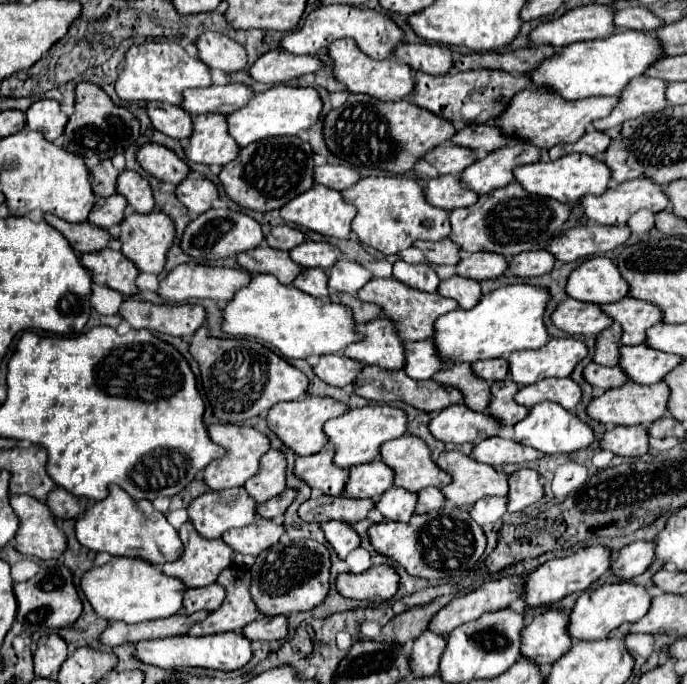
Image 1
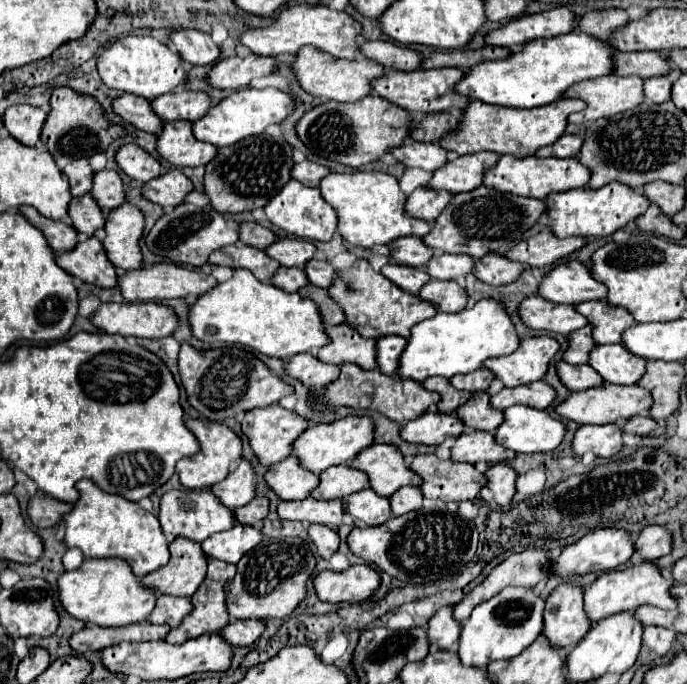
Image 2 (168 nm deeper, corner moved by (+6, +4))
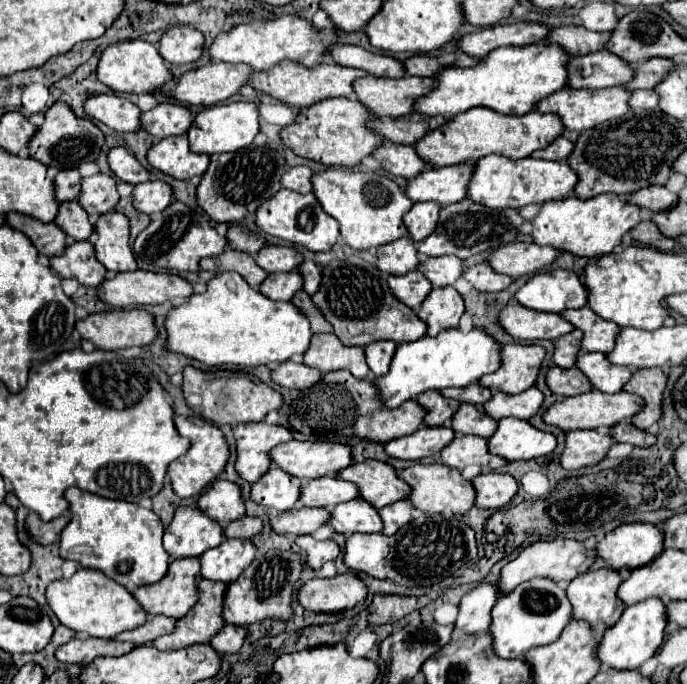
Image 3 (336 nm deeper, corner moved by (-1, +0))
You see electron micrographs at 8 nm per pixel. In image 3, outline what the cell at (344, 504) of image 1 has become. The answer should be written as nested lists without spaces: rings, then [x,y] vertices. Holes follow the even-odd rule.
[[[300,505],[290,511],[272,515],[270,523],[272,529],[282,535],[310,535],[326,525],[326,517],[330,517],[328,509],[306,509],[304,505]]]

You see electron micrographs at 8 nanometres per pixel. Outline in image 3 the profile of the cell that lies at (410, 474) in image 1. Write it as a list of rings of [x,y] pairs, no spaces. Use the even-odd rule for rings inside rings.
[[[376,459],[352,463],[336,477],[356,483],[360,489],[360,497],[370,501],[376,509],[382,509],[384,505],[390,505],[400,499],[408,499],[412,493],[410,485],[406,485],[406,481],[398,477],[392,465]]]

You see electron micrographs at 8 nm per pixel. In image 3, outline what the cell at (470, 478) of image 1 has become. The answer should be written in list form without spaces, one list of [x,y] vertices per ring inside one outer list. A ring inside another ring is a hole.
[[[416,461],[408,469],[400,471],[400,477],[412,487],[410,501],[416,509],[422,509],[426,513],[442,513],[448,507],[454,513],[464,515],[474,507],[474,497],[476,497],[474,485],[470,481],[466,481],[458,469],[452,469],[452,467],[440,465],[440,463]]]

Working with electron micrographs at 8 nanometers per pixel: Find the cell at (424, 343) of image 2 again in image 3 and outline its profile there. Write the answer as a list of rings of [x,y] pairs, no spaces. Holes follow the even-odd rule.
[[[474,327],[468,333],[460,329],[444,329],[442,333],[430,337],[424,335],[418,341],[402,343],[390,363],[388,375],[376,377],[374,383],[380,389],[380,399],[386,407],[400,407],[408,399],[416,399],[428,389],[444,387],[464,387],[476,383],[482,375],[494,373],[502,359],[502,345],[482,327]]]

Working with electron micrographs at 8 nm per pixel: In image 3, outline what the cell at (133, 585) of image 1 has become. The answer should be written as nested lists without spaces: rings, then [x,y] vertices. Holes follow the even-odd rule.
[[[78,569],[70,579],[52,581],[46,589],[46,599],[62,625],[76,633],[88,633],[90,637],[116,637],[118,633],[130,631],[148,619],[142,605],[134,601],[134,595],[124,585],[110,581],[110,577],[96,569]]]

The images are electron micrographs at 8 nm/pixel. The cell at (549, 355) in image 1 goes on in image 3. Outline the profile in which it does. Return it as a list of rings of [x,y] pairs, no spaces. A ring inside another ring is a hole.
[[[522,343],[504,345],[500,369],[482,377],[480,383],[492,391],[512,395],[522,393],[534,387],[544,357],[546,349],[542,345],[522,345]]]

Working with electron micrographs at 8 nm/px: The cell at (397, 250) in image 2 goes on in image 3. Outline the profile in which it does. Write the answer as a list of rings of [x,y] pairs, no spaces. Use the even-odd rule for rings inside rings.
[[[402,237],[390,245],[382,245],[376,251],[378,269],[390,275],[406,275],[418,267],[416,243],[410,237]]]

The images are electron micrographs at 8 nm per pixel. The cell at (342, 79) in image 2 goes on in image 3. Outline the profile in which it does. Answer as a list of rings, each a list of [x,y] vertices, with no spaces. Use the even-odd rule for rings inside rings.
[[[280,61],[270,71],[254,73],[254,77],[250,79],[248,85],[252,85],[254,89],[260,89],[292,107],[310,107],[310,105],[314,105],[314,101],[322,101],[322,99],[330,99],[330,97],[346,97],[346,99],[354,97],[354,89],[352,89],[354,81],[358,77],[366,77],[366,75],[368,73],[362,73],[362,69],[346,69],[344,65],[334,65],[334,63],[304,67],[294,61]]]

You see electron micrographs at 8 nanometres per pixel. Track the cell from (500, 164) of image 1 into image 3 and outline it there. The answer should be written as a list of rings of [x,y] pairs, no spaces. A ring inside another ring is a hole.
[[[458,163],[450,167],[428,167],[406,187],[406,195],[418,201],[438,201],[442,207],[458,203],[466,197],[466,185],[470,183],[470,173],[474,165]]]

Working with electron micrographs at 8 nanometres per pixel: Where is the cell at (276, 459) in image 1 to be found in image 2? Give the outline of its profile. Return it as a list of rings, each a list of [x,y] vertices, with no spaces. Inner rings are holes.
[[[239,461],[235,469],[231,467],[229,475],[219,485],[213,485],[211,491],[231,511],[247,505],[255,497],[255,473],[249,461]]]

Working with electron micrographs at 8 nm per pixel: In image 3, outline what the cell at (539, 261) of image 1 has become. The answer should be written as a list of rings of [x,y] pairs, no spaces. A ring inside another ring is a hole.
[[[486,263],[468,267],[464,271],[464,279],[468,279],[478,291],[502,291],[514,281],[512,277],[502,277],[502,273],[494,273],[494,269],[490,269],[490,265]]]

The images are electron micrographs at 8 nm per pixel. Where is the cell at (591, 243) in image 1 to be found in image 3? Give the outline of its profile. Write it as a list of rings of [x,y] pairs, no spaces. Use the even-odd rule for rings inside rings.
[[[510,243],[510,245],[498,247],[488,257],[488,265],[498,273],[518,279],[522,275],[536,273],[544,267],[550,267],[558,255],[562,255],[558,253],[558,249],[546,249],[542,245]]]

